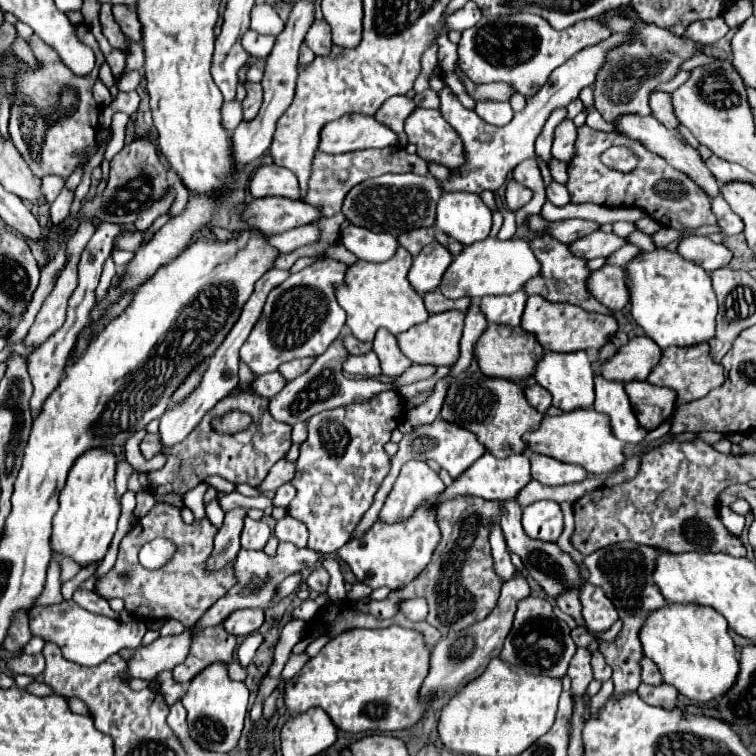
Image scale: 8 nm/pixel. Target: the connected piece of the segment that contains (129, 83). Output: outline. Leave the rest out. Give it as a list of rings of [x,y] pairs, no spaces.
[[[130,71],[130,73],[116,79],[118,91],[134,91],[138,83],[140,83],[140,73],[138,71]]]

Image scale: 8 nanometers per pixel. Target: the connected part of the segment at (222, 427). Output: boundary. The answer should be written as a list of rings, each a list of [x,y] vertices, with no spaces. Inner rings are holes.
[[[232,411],[228,413],[226,417],[222,419],[214,419],[214,425],[220,433],[236,433],[240,429],[244,429],[246,425],[250,425],[250,415],[244,415],[244,413],[238,413],[238,411]]]

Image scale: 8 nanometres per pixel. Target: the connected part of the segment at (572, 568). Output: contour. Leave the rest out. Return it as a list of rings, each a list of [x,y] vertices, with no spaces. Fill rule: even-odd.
[[[506,499],[502,501],[502,509],[500,509],[500,527],[506,539],[506,545],[512,553],[516,553],[524,567],[528,569],[530,577],[548,593],[548,597],[556,597],[560,595],[560,591],[564,591],[564,587],[572,587],[572,585],[580,585],[580,575],[578,575],[578,567],[576,563],[570,559],[570,555],[566,555],[556,543],[546,543],[546,541],[538,541],[538,539],[530,539],[522,525],[520,525],[520,517],[522,517],[522,507],[516,499]]]

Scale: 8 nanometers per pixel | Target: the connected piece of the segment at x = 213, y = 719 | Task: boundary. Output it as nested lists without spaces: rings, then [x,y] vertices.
[[[212,663],[204,671],[200,671],[188,685],[188,691],[182,699],[184,709],[188,711],[188,729],[192,739],[196,739],[202,747],[208,747],[216,753],[228,753],[236,747],[244,717],[248,709],[248,687],[244,683],[232,681],[228,675],[226,663]]]

